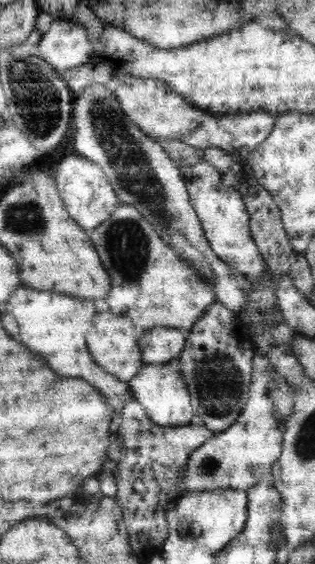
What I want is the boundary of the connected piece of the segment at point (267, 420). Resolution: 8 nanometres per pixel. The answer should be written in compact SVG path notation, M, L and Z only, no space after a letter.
M254 347L253 355L254 367L252 367L252 377L247 404L243 412L236 418L236 421L224 431L213 432L212 437L207 439L198 449L195 449L188 457L184 477L180 479L180 491L182 495L191 491L211 492L218 488L230 488L233 490L247 491L249 487L256 485L262 478L271 473L273 463L280 457L283 445L283 430L272 407L272 375L274 368L270 364L267 356L264 356Z

